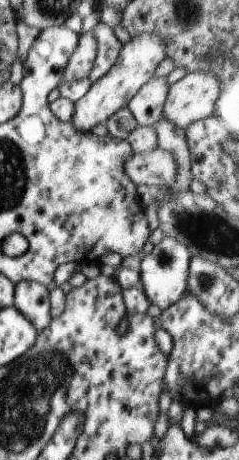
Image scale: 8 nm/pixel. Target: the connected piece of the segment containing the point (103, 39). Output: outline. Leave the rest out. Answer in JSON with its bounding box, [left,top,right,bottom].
[88,20,122,83]

